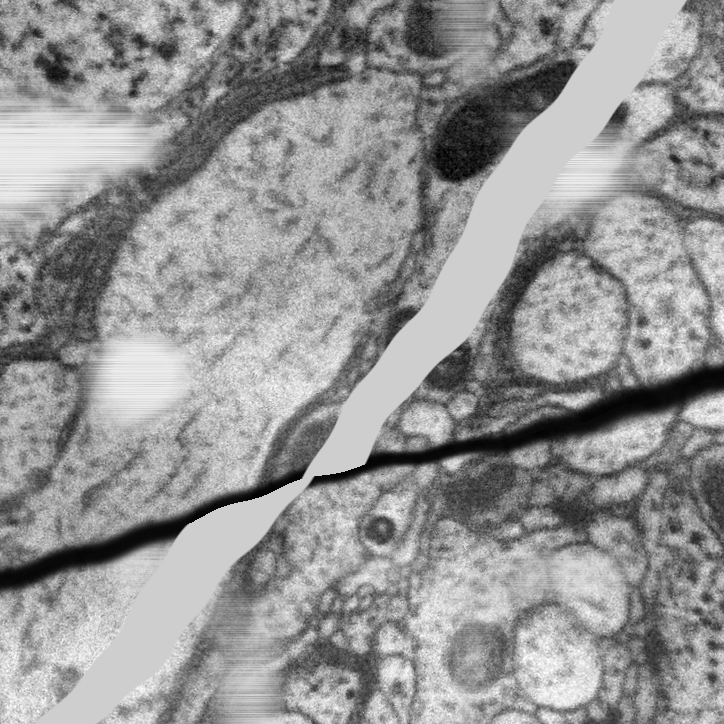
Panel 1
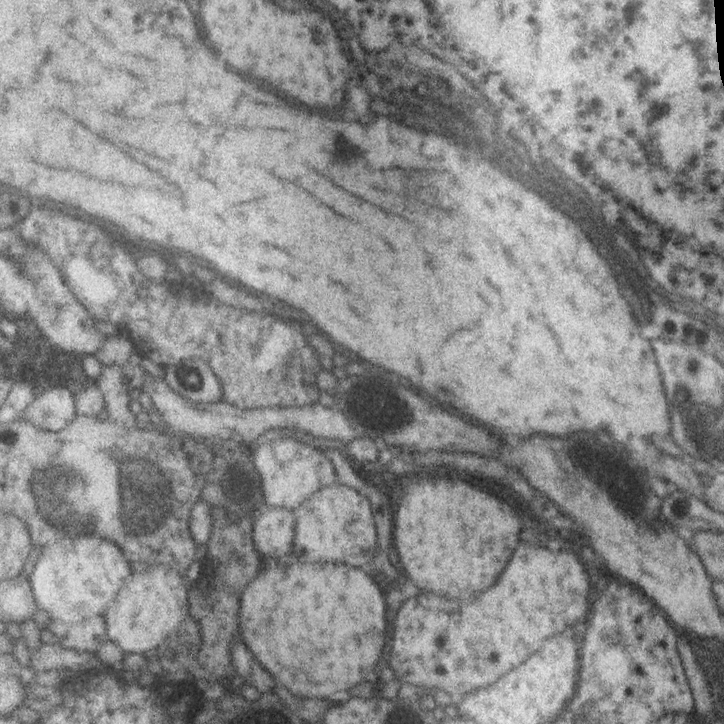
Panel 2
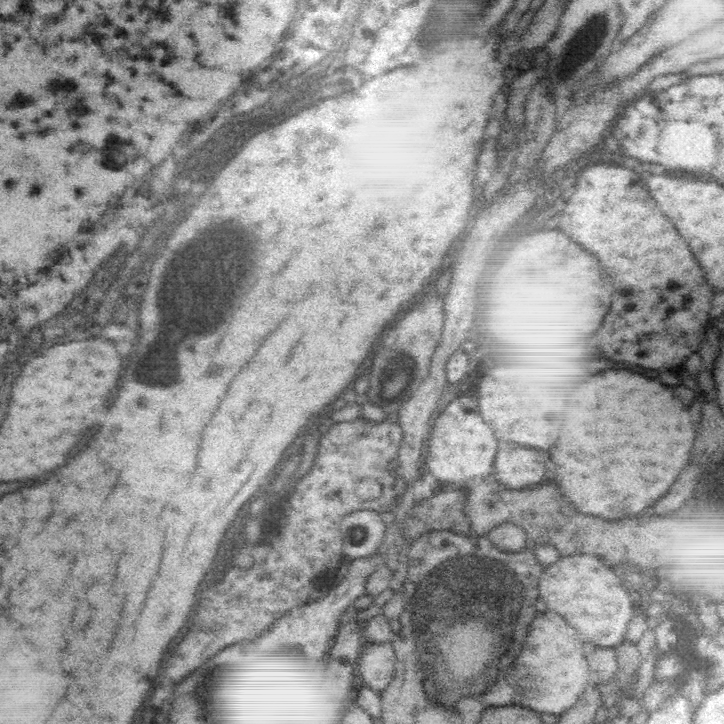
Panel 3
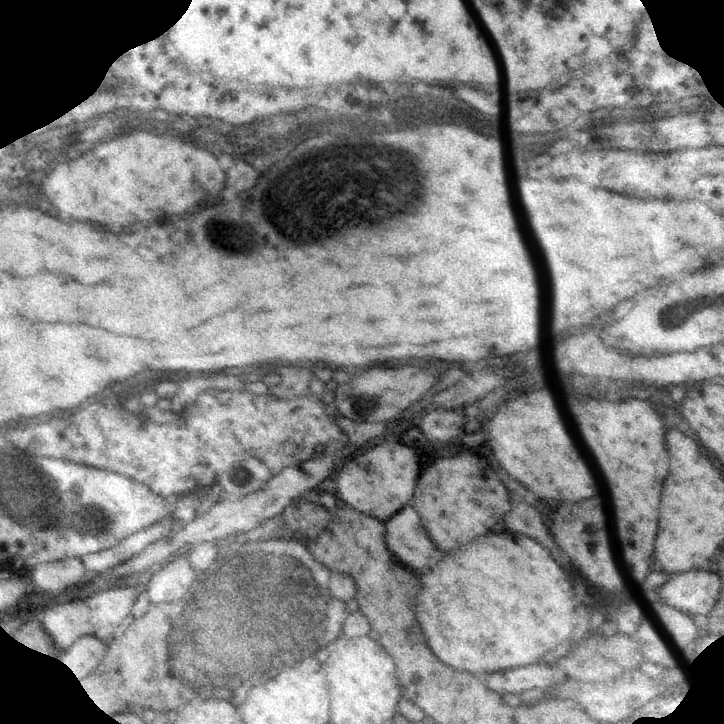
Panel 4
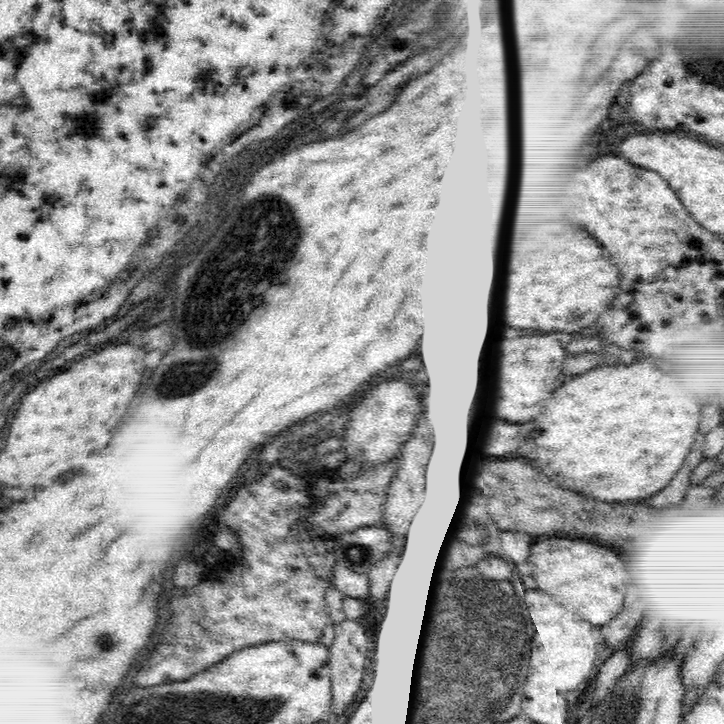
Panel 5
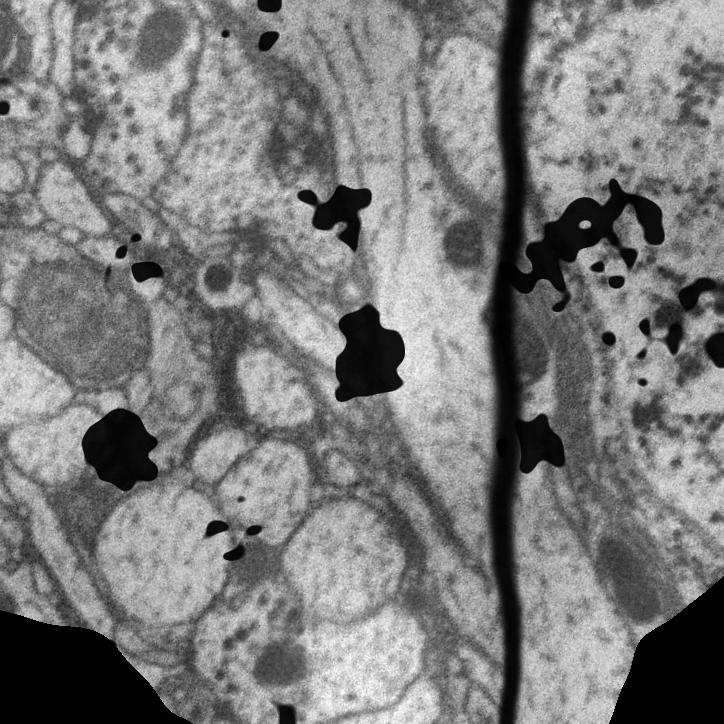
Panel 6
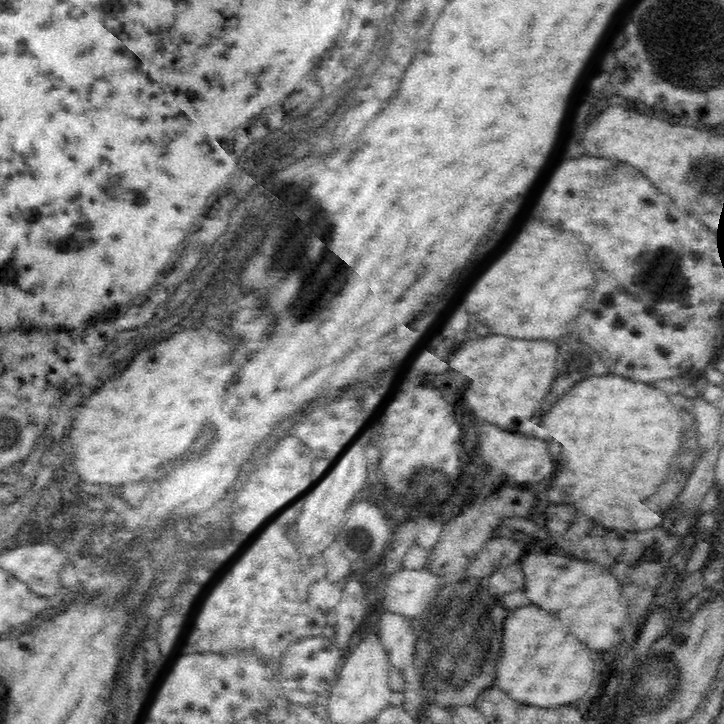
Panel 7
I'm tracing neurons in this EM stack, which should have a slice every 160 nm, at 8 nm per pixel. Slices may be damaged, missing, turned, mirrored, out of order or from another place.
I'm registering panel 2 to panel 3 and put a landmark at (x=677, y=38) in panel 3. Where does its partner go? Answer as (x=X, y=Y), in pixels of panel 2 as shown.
(x=717, y=642)

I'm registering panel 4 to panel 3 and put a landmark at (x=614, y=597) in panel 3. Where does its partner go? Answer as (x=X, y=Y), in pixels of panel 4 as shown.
(x=380, y=704)

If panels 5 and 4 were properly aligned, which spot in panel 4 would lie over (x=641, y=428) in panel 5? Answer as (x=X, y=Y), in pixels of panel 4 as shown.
(x=511, y=620)

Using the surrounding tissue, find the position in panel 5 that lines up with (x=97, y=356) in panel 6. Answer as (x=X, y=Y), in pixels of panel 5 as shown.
(x=489, y=625)

